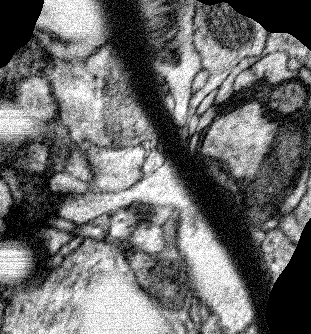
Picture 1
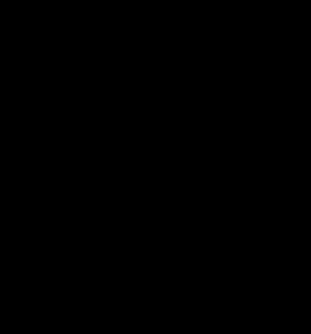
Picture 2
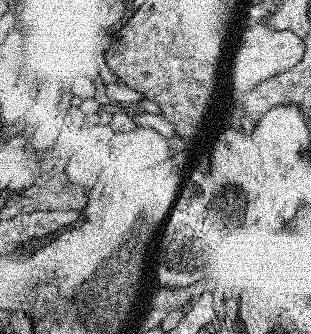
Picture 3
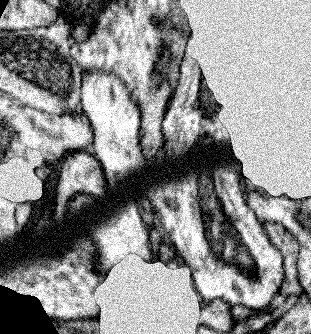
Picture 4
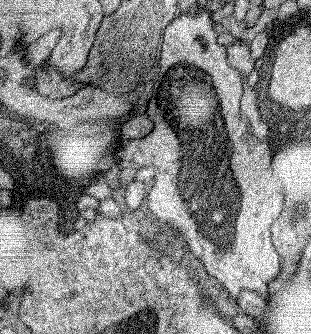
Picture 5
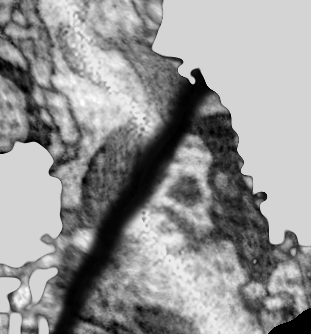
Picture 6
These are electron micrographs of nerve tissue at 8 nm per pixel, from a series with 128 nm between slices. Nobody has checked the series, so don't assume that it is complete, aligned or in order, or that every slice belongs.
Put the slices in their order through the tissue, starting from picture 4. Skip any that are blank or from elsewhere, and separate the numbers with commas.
4, 6, 5, 1, 3

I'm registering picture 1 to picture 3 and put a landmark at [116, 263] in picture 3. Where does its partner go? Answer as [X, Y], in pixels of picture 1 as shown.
[112, 98]

